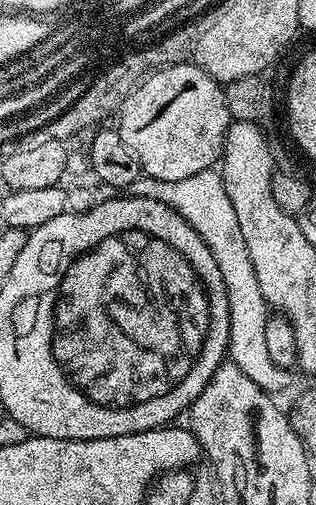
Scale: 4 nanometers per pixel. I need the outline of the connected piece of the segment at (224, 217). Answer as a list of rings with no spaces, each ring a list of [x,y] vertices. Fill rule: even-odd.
[[[209,167],[200,173],[192,173],[192,177],[180,177],[180,181],[160,181],[143,174],[142,178],[132,181],[128,191],[136,197],[160,201],[180,213],[180,217],[184,217],[184,221],[188,221],[188,225],[200,233],[204,245],[212,249],[212,257],[216,257],[216,264],[223,274],[230,302],[229,362],[234,363],[236,369],[241,369],[267,393],[287,384],[287,368],[277,367],[268,353],[264,337],[268,304],[264,293],[260,293],[260,281],[256,281],[256,269],[252,269],[252,257],[248,257],[248,245],[244,245],[244,233],[240,230],[236,209],[232,209],[228,189],[224,189],[221,170]]]

